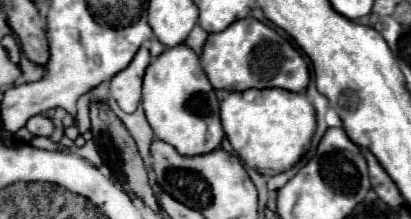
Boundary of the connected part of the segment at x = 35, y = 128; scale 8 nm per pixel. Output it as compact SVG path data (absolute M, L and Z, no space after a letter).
M43 115L31 117L25 127L31 131L31 135L43 135L43 137L49 137L53 133L53 129L55 129L53 123L51 123L51 119L47 119Z

